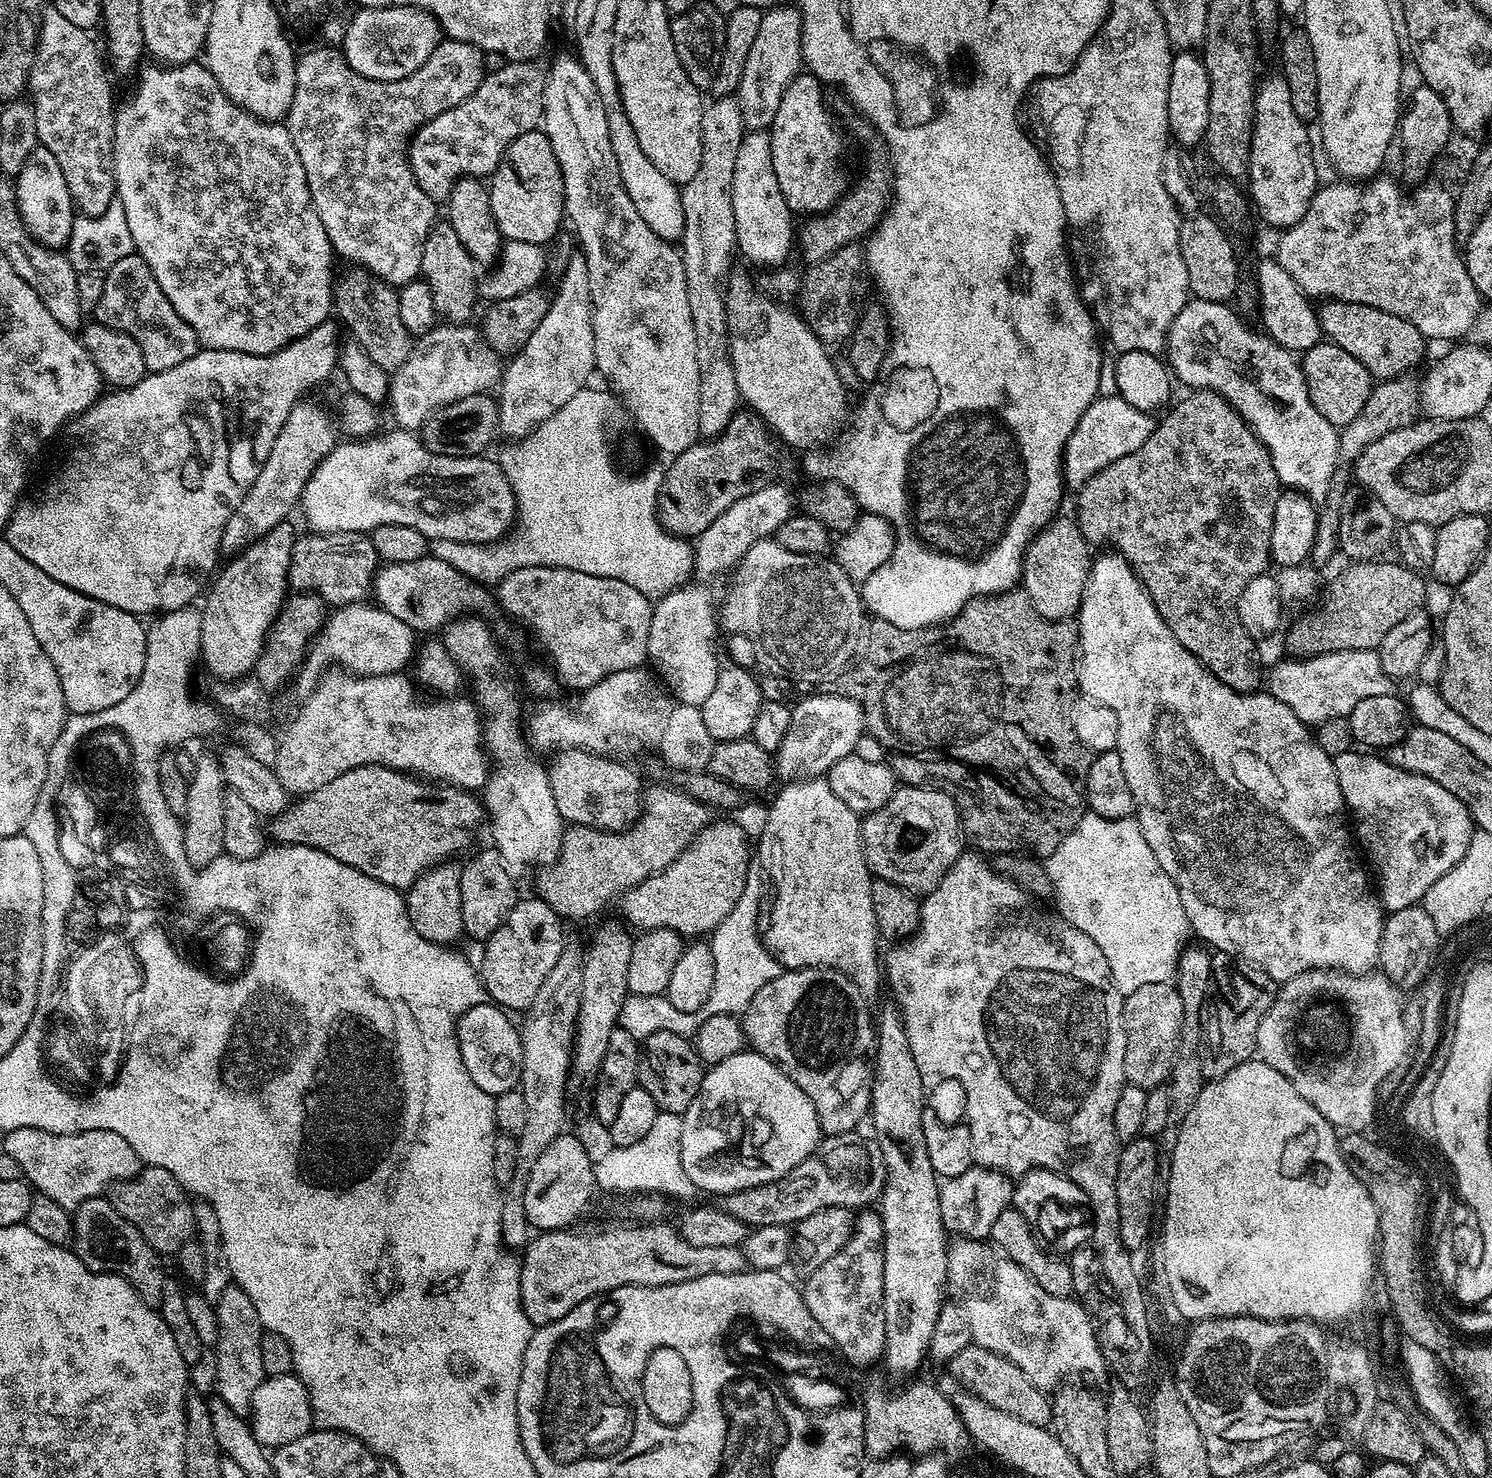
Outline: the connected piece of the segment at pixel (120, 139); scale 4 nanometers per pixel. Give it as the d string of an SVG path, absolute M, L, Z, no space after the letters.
M156 62L145 63L135 73L136 89L129 100L119 101L115 109L114 138L112 139L112 176L116 179L115 199L126 210L126 226L130 226L130 238L134 238L135 255L141 256L150 266L150 274L158 278L162 294L170 298L170 306L191 326L204 348L234 350L242 354L274 354L290 343L302 338L310 330L325 323L334 308L334 272L332 243L314 210L310 198L310 186L306 182L306 170L302 170L302 158L294 150L294 142L284 122L259 120L238 107L218 86L214 74L200 62L161 66Z

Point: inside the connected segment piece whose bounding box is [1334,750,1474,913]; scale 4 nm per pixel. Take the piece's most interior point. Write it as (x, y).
(1414, 832)

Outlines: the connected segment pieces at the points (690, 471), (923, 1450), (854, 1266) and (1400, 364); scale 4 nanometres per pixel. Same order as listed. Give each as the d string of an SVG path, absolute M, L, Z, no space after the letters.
M740 410L717 436L693 442L684 452L673 455L672 465L665 470L664 476L659 477L660 488L656 492L658 515L664 531L685 538L700 536L706 526L710 526L710 522L714 522L734 502L763 487L772 468L772 440L773 433L755 412Z
M935 1383L908 1384L901 1392L872 1388L865 1394L864 1400L862 1399L862 1407L864 1451L869 1457L883 1458L905 1452L921 1458L933 1454L960 1452L970 1444L968 1432L959 1420L959 1414L949 1397L937 1391Z
M864 1210L855 1217L852 1236L830 1262L811 1269L808 1281L802 1284L804 1301L830 1334L839 1355L849 1365L864 1368L884 1355L886 1322L884 1321L884 1224L876 1210Z
M1325 299L1321 304L1324 304L1318 308L1321 333L1331 343L1346 350L1346 354L1358 358L1373 381L1393 380L1396 376L1411 373L1411 368L1423 358L1426 338L1414 330L1406 318L1386 314L1386 310L1378 310L1374 306L1347 304L1341 300Z

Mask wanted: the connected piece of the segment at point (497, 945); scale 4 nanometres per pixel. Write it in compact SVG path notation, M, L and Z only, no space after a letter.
M517 899L502 926L498 926L483 945L484 957L480 964L478 960L478 975L484 983L487 999L513 1013L531 1008L542 982L546 982L550 970L554 970L554 962L558 962L565 950L563 927L559 914L546 901Z

